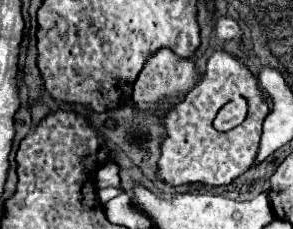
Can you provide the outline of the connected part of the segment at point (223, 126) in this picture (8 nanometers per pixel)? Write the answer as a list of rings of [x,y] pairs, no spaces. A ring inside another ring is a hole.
[[[237,96],[219,110],[213,124],[219,132],[229,132],[231,128],[239,126],[245,120],[245,116],[247,116],[247,102],[245,102],[245,98]]]

